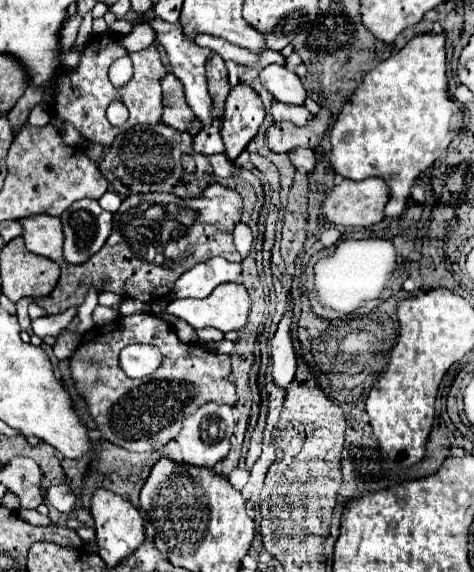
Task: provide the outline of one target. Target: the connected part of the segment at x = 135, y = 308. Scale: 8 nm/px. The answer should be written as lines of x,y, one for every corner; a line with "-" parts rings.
126,299
126,301
120,305
120,313
122,313
122,315
150,313
150,307
148,307
148,303
142,303
142,301
138,301
138,299

